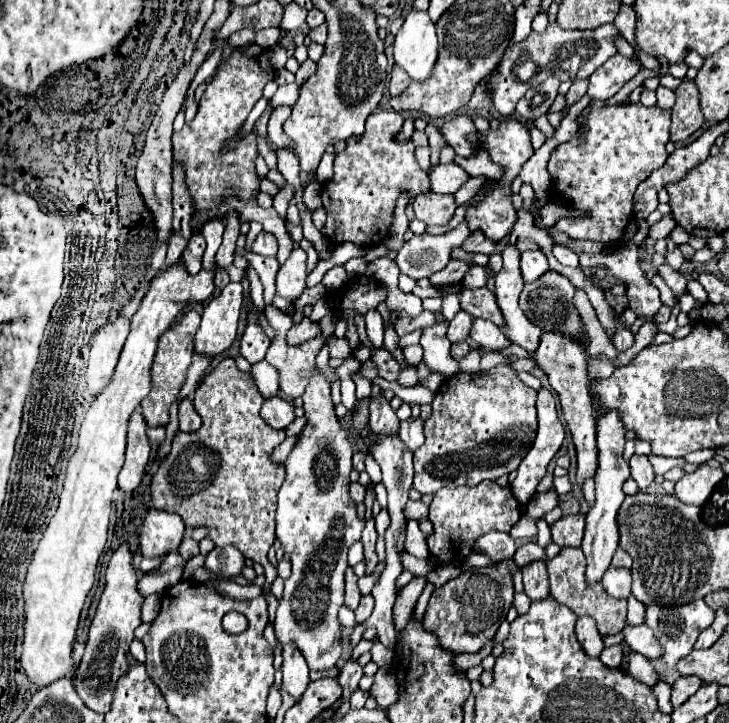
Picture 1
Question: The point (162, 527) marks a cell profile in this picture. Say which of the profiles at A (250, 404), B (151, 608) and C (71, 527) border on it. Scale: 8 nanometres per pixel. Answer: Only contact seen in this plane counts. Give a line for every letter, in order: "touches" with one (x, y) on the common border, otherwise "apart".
A: touches (174, 513)
B: apart
C: apart

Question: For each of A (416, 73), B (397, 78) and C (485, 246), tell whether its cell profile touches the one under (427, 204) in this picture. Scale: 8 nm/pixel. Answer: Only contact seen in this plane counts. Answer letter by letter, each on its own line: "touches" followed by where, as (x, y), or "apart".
A: apart
B: apart
C: apart

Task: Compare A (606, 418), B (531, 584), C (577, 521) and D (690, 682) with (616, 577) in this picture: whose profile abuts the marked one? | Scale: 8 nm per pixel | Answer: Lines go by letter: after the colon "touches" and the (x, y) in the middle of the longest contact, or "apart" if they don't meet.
A: touches (604, 572)
B: apart
C: apart
D: apart

